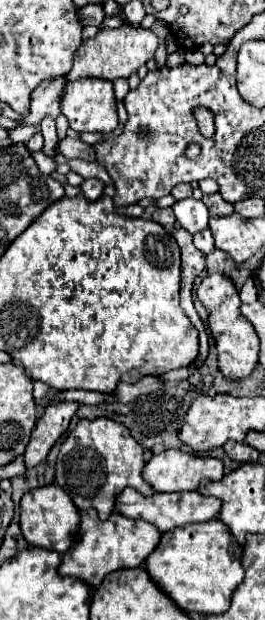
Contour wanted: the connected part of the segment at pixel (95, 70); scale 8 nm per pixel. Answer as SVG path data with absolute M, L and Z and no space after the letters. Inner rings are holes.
M127 23L117 29L101 27L101 31L93 39L83 41L83 45L75 51L73 67L65 77L67 81L77 81L81 77L99 77L99 79L109 79L109 81L115 81L119 77L127 79L141 65L153 59L155 49L157 49L157 37L151 29L141 29L141 27L133 29Z

